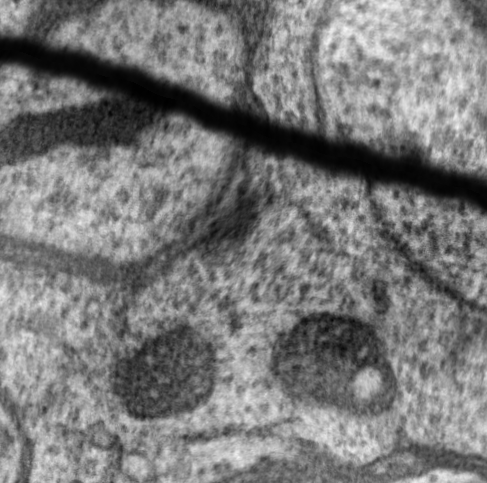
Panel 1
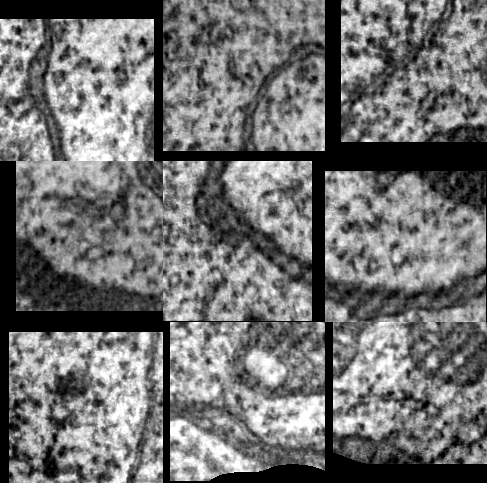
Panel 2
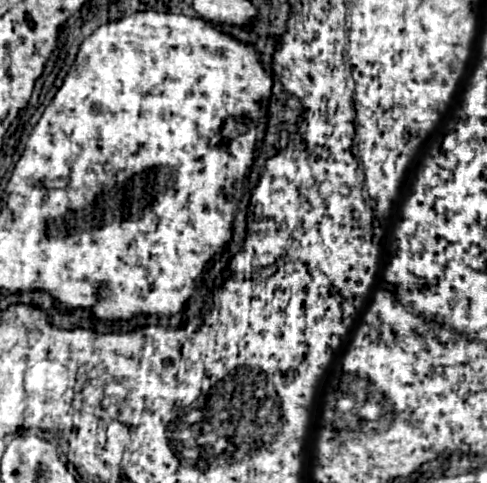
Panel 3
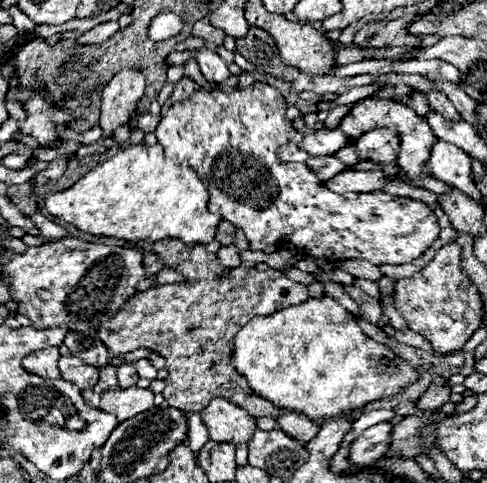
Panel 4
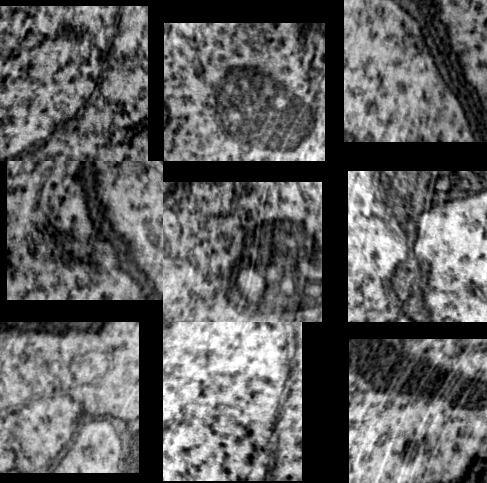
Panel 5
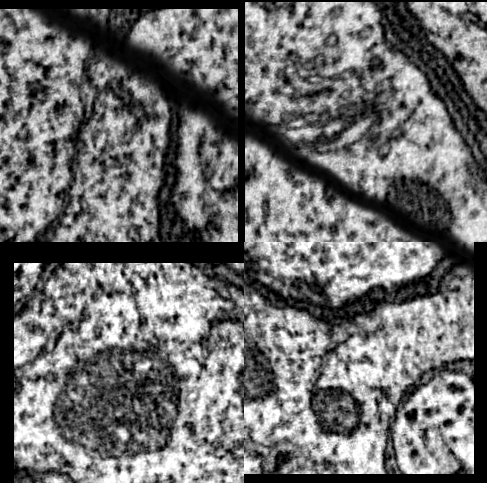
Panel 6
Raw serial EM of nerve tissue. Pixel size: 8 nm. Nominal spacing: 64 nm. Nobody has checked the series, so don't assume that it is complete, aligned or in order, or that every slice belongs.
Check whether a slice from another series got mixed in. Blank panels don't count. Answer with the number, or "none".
4

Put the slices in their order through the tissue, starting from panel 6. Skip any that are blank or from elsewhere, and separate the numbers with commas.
6, 2, 1, 5, 3

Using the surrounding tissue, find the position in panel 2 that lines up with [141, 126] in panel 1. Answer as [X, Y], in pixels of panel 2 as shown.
[34, 289]

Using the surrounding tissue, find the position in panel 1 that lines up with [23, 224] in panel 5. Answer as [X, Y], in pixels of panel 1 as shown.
[296, 189]

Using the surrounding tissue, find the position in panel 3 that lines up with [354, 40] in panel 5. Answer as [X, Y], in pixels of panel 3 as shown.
[146, 64]

